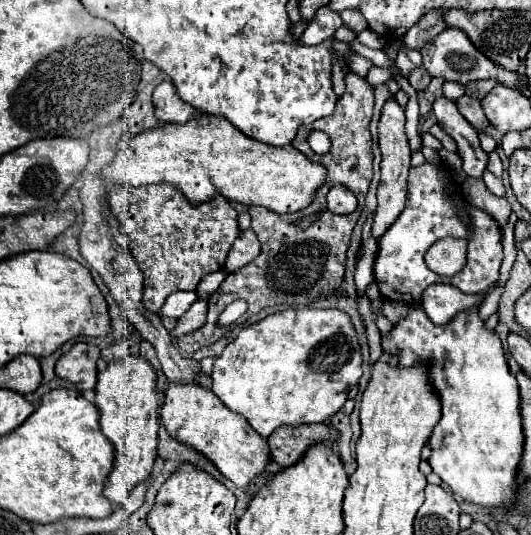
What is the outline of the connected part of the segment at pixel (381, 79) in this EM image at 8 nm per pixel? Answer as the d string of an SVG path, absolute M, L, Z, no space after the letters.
M373 66L371 70L369 70L369 74L365 76L365 80L371 84L371 86L377 86L377 84L385 84L385 82L389 82L393 78L393 74L391 74L391 70L379 70L377 66Z

